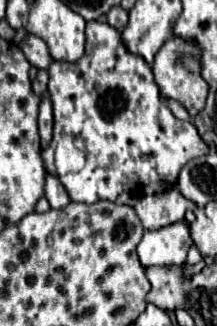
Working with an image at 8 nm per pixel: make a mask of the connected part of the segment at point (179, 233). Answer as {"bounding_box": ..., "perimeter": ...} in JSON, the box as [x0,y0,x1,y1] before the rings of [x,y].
{"bounding_box":[138,222,192,268],"perimeter":[[[186,222],[164,226],[156,232],[144,232],[138,244],[138,256],[144,268],[150,266],[182,266],[192,246]]]}

